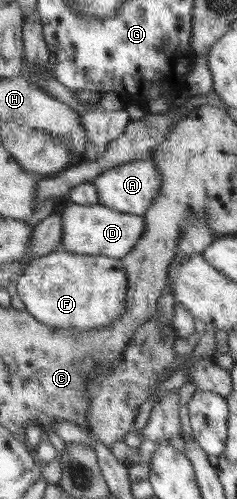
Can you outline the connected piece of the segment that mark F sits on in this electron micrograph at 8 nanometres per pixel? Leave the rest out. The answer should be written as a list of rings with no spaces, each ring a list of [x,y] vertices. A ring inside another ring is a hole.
[[[52,251],[33,260],[17,278],[24,308],[37,321],[52,328],[100,330],[111,326],[125,311],[127,274],[121,259]]]

